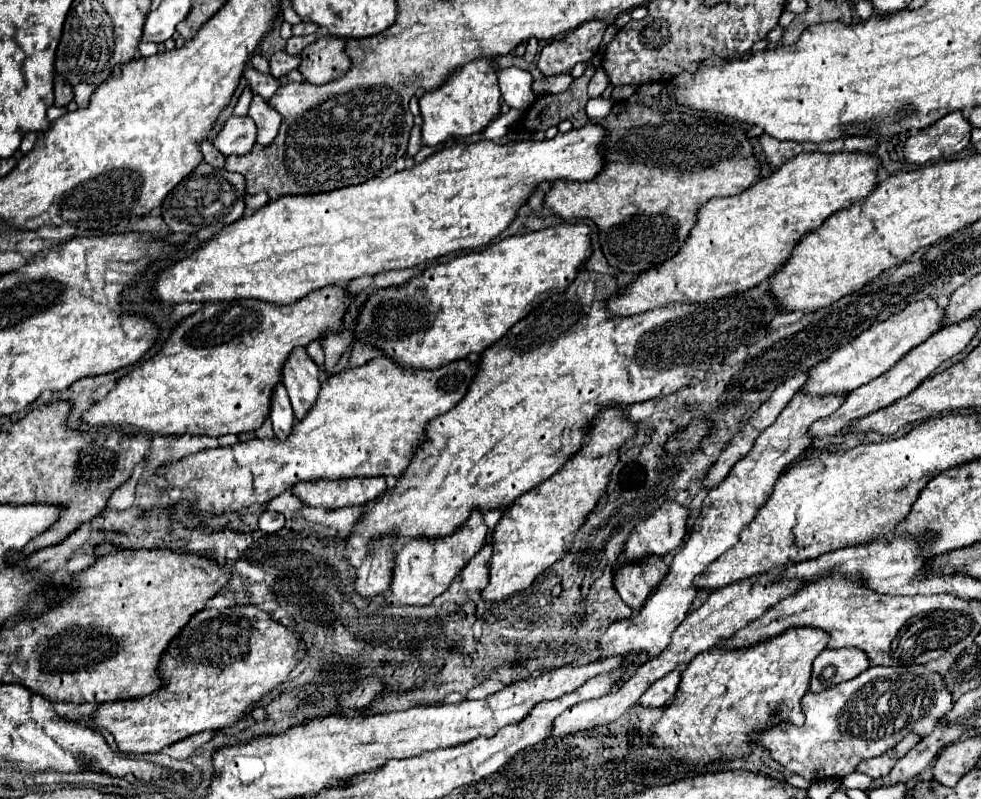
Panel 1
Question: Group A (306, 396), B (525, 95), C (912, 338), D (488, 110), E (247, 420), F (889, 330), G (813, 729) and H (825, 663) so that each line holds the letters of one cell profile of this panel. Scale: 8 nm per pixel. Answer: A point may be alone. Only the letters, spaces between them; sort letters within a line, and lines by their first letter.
A
B
C F
D
E
G
H

